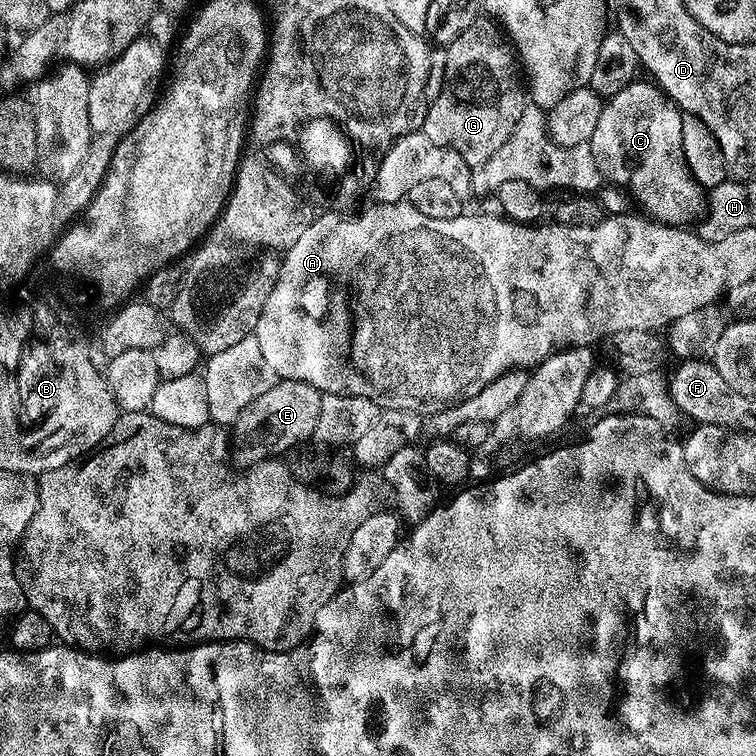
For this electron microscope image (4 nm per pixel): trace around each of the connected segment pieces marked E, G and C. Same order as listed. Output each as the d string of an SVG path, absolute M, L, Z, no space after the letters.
M277 379L276 384L270 386L266 394L258 394L258 398L254 398L254 402L250 402L250 406L246 406L231 425L233 454L244 466L251 466L283 457L283 452L290 451L302 440L311 441L318 426L321 395L317 388L310 386L310 382Z
M477 15L476 20L470 22L470 26L466 26L458 38L454 38L454 42L446 45L445 78L441 92L438 98L430 101L424 114L422 131L429 142L458 150L458 154L462 154L462 158L466 158L466 162L473 166L482 166L508 141L526 106L526 92L521 77L520 80L516 77L517 65L513 53L504 52L507 48L510 48L510 44L500 25L487 15Z
M643 79L633 80L631 84L618 90L618 94L604 100L604 109L598 118L598 126L592 135L590 147L596 159L596 165L600 168L601 177L627 190L631 195L633 192L637 202L640 203L639 211L647 219L658 224L684 226L689 223L687 220L694 219L695 221L697 219L698 209L702 204L702 189L684 162L684 151L682 150L684 116L680 109L656 87L655 83Z

